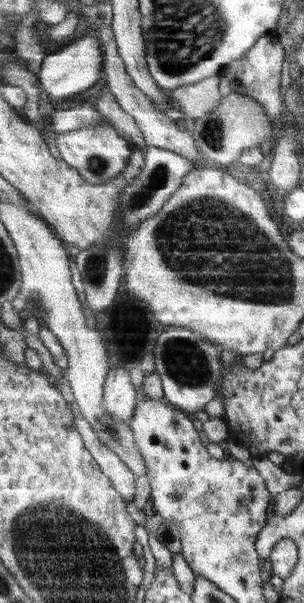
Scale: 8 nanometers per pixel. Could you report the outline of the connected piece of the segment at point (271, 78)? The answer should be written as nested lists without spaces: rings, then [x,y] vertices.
[[[271,33],[259,38],[259,42],[244,55],[244,58],[227,65],[222,75],[230,82],[232,92],[248,95],[260,101],[264,105],[268,117],[278,121],[286,114],[282,92],[280,92],[284,58],[286,58],[286,52],[280,44],[280,40]]]

